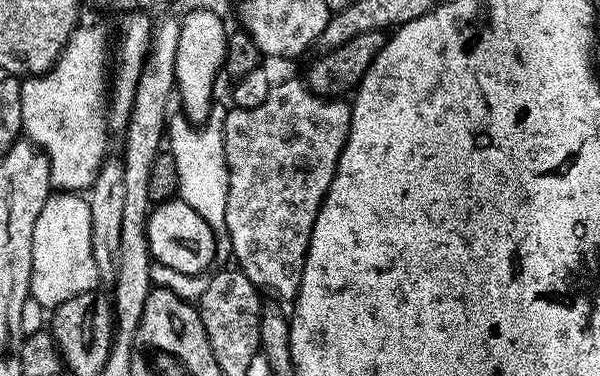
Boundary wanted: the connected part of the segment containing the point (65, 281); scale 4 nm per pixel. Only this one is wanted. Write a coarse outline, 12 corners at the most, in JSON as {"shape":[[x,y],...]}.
{"shape":[[49,193],[30,296],[54,310],[97,289],[89,199]]}

